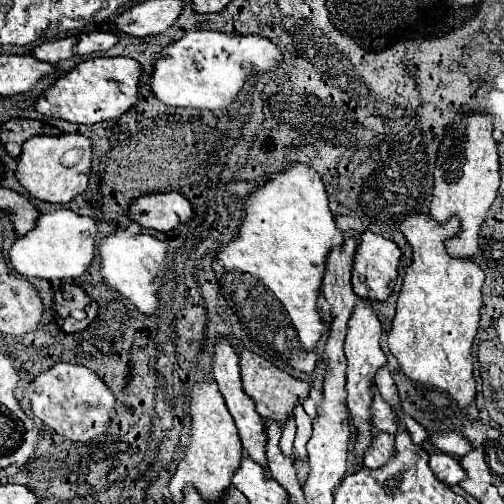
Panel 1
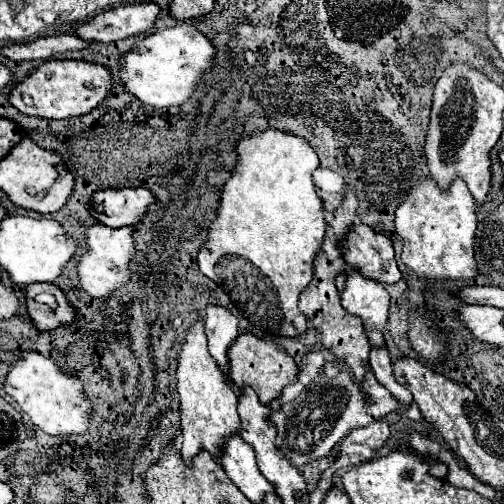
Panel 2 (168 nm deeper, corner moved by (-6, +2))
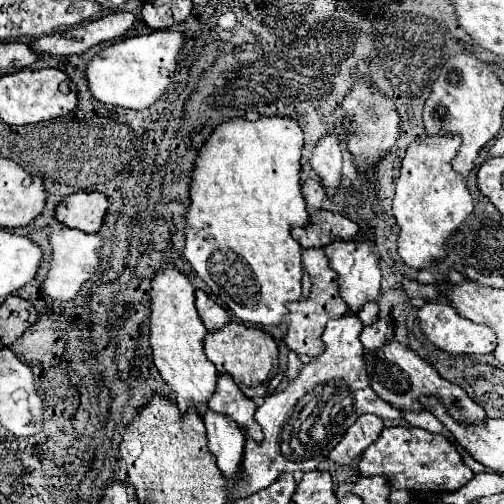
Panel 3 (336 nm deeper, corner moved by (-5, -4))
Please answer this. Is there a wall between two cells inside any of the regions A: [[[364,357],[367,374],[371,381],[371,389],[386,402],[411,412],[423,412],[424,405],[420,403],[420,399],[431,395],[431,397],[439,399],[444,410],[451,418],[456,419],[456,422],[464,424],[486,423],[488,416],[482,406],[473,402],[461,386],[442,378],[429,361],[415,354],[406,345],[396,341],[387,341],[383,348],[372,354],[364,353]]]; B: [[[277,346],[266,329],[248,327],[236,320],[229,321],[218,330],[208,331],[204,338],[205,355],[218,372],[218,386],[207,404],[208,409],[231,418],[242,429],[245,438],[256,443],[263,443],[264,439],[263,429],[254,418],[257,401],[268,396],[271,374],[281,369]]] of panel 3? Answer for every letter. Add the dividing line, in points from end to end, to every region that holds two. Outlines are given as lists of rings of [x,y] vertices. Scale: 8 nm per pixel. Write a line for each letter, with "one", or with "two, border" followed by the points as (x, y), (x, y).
A: one
B: two, border (218, 373), (227, 373), (247, 396), (257, 400)

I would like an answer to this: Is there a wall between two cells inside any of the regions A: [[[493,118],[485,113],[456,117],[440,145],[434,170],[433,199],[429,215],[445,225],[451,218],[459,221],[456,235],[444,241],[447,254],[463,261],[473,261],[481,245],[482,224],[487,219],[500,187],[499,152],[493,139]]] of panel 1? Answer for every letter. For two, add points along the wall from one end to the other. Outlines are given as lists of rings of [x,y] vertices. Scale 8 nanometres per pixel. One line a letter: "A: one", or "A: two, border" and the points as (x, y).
A: one

